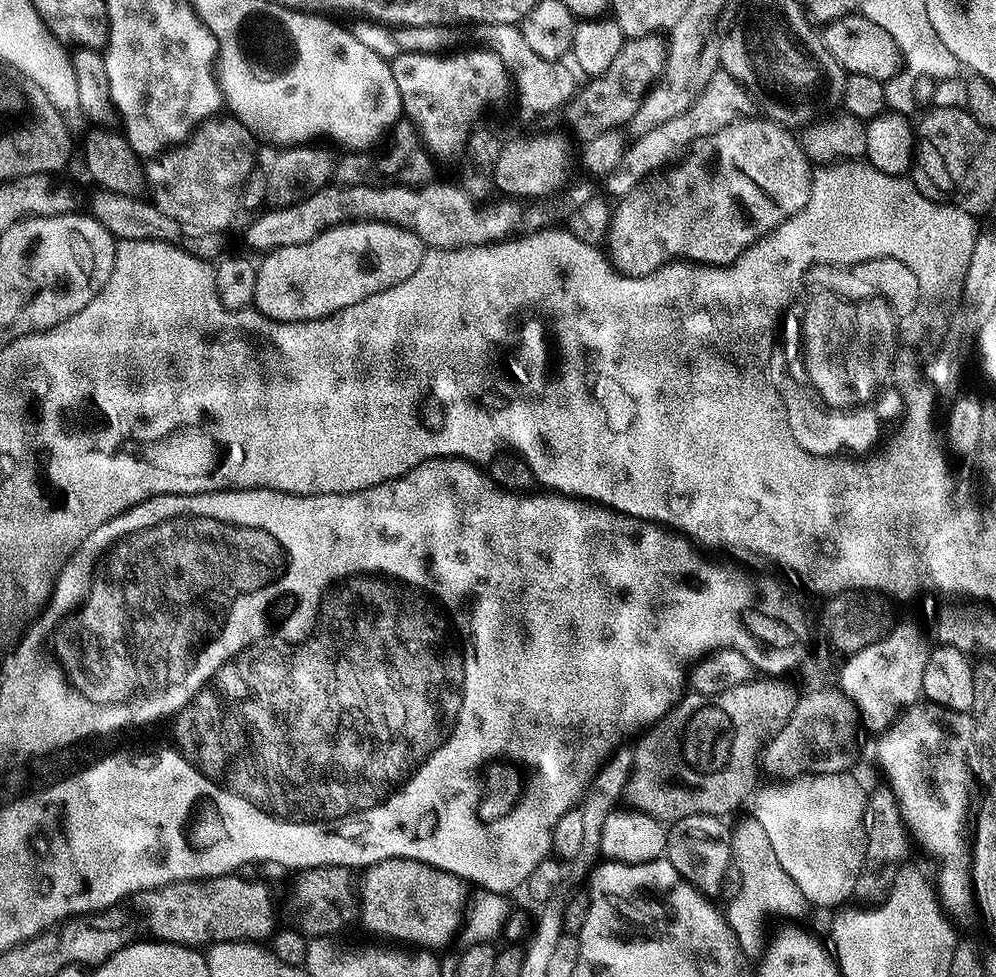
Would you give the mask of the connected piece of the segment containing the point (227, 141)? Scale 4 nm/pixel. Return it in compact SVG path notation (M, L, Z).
M213 118L204 121L175 150L161 152L159 156L149 159L146 164L146 188L152 195L150 200L158 210L176 219L188 230L203 230L205 233L219 233L236 216L236 207L240 204L245 191L247 175L257 167L256 144L254 133L240 120Z

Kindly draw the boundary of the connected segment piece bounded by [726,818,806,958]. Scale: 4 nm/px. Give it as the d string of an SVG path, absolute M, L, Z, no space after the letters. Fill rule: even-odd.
M755 818L740 820L736 829L730 835L730 864L740 875L740 889L736 897L728 904L726 919L732 935L736 937L736 945L740 947L745 957L759 957L766 947L766 932L764 936L764 923L771 916L789 916L789 921L796 922L804 912L806 898L798 886L778 866L778 860L774 858L774 850L766 838L766 830L758 826Z

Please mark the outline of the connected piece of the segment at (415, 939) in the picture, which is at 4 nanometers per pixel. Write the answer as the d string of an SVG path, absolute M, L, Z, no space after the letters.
M387 860L372 864L363 869L361 876L364 877L358 880L358 920L361 925L364 923L366 931L376 935L373 937L420 950L440 950L455 932L457 935L470 903L469 885L457 876L450 876L417 860Z

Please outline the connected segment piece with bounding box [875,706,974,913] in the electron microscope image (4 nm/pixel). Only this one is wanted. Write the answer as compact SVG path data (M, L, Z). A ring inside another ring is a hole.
M920 707L903 709L875 737L876 764L888 779L887 787L899 807L909 837L926 855L933 856L940 863L940 869L934 875L934 889L941 905L949 913L964 912L974 904L970 844L966 832L964 836L964 823L970 820L968 767L963 755L954 747L949 729L947 732L940 725L935 716L937 713L931 707Z

